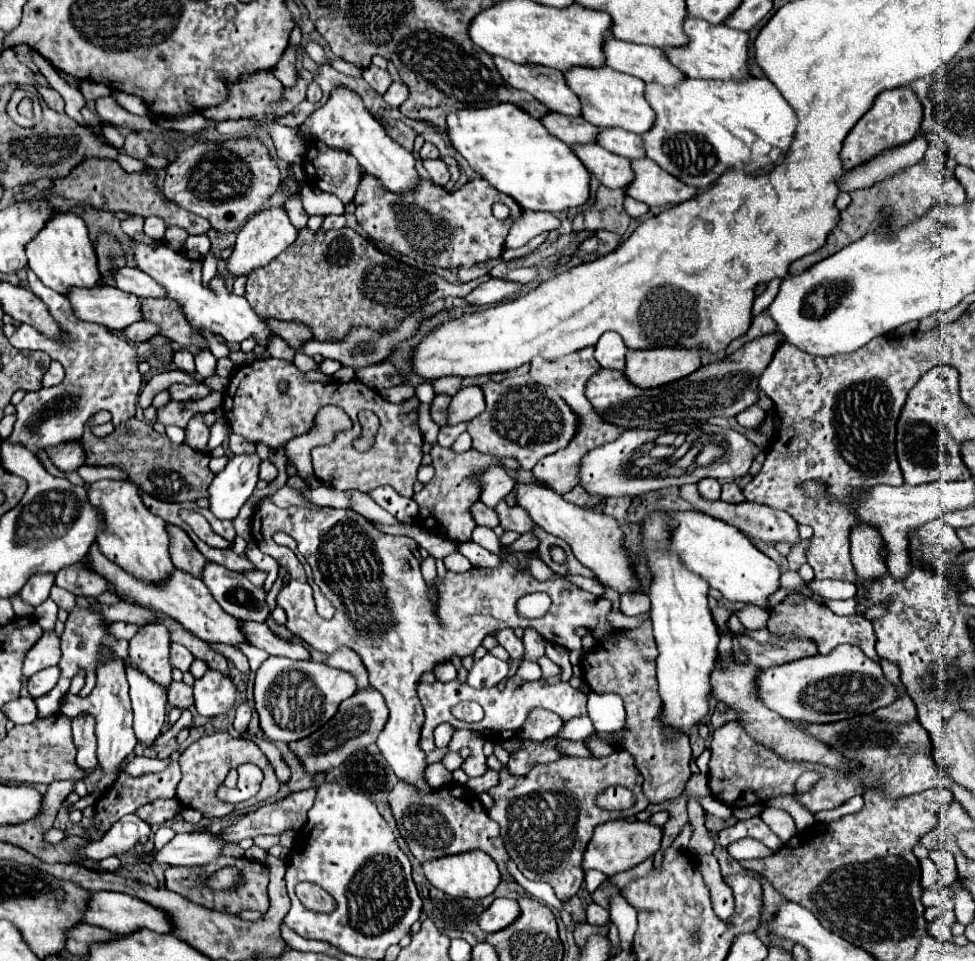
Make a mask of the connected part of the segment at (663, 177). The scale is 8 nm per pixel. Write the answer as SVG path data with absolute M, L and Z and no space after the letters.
M639 158L631 162L633 180L627 186L627 196L645 202L647 206L667 206L681 204L697 194L695 188L675 180L659 164L649 158Z

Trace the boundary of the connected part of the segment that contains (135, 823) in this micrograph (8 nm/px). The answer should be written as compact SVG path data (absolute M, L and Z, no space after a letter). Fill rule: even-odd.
M127 814L121 820L117 820L103 838L93 840L87 844L87 848L81 850L81 856L93 858L93 860L103 860L107 856L121 856L129 852L141 836L149 836L151 826L143 822L137 814Z

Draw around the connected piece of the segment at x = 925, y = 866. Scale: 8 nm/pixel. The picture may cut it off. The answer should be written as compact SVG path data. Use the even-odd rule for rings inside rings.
M931 858L921 860L921 872L923 872L923 878L921 878L923 888L929 888L931 884L937 882L937 868L935 868L935 862Z

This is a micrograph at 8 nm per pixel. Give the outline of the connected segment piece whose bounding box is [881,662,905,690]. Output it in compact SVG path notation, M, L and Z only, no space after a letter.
M881 662L881 668L883 668L883 674L885 674L887 682L891 682L893 686L905 690L905 686L903 686L901 680L899 680L899 668L897 668L895 664L891 664L891 662Z

